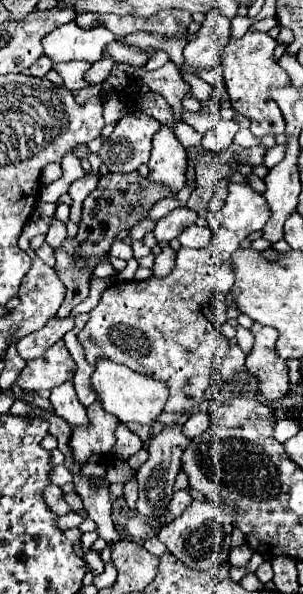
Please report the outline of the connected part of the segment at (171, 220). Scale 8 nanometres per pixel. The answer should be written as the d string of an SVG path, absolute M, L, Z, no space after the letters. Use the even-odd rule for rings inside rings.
M181 206L181 208L169 212L155 224L153 232L155 232L157 242L169 242L169 240L177 238L187 226L195 224L195 220L197 220L197 212L189 210L187 206Z

